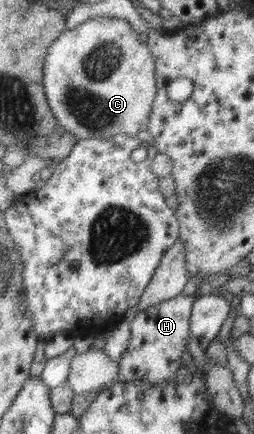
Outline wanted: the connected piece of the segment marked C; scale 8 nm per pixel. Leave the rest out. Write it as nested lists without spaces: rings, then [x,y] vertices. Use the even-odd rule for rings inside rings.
[[[97,16],[75,29],[67,28],[48,49],[43,75],[45,97],[51,112],[59,125],[78,140],[119,134],[135,137],[139,130],[147,130],[156,94],[155,62],[142,36],[137,35],[125,20]]]

